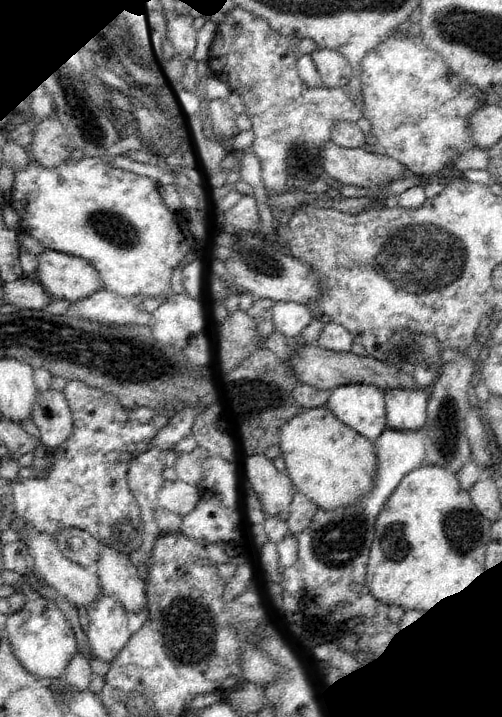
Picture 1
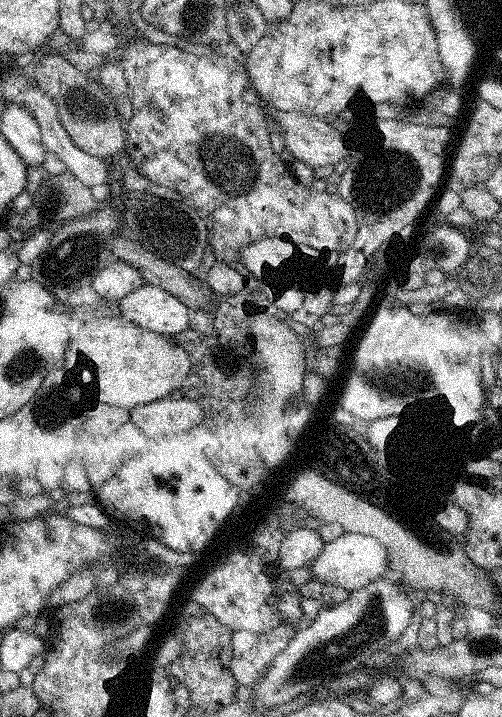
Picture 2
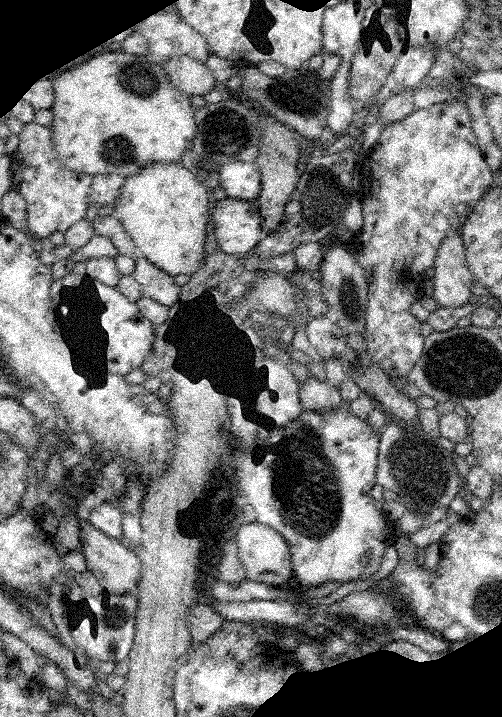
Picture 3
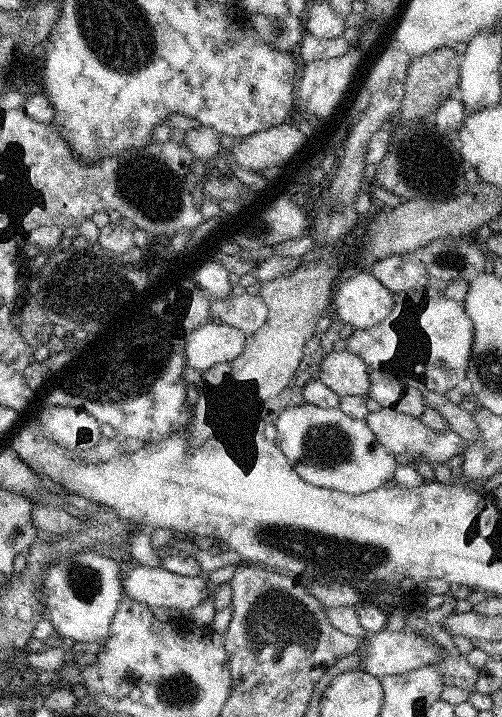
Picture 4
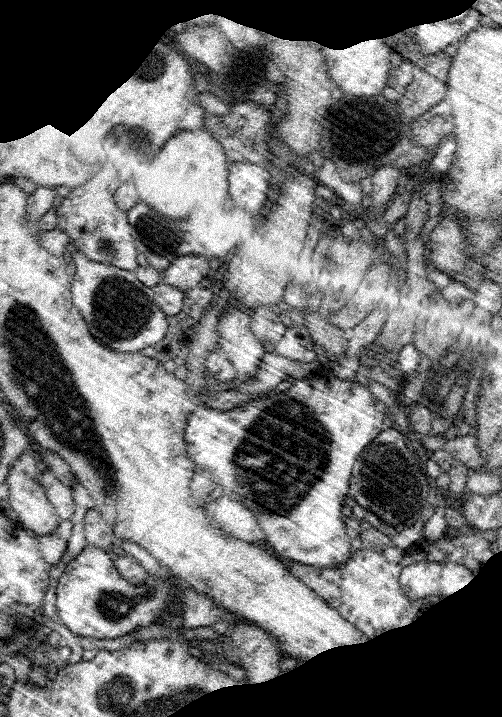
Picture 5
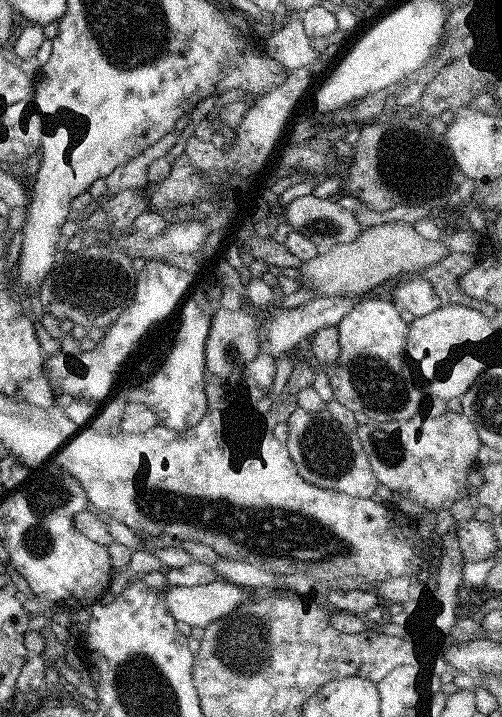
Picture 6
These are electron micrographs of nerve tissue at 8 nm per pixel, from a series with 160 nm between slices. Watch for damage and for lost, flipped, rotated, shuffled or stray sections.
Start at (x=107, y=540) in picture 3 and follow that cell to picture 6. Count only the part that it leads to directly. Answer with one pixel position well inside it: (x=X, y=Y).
(x=200, y=606)

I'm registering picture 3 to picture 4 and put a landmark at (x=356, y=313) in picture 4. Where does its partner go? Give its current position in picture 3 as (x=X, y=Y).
(x=216, y=241)

